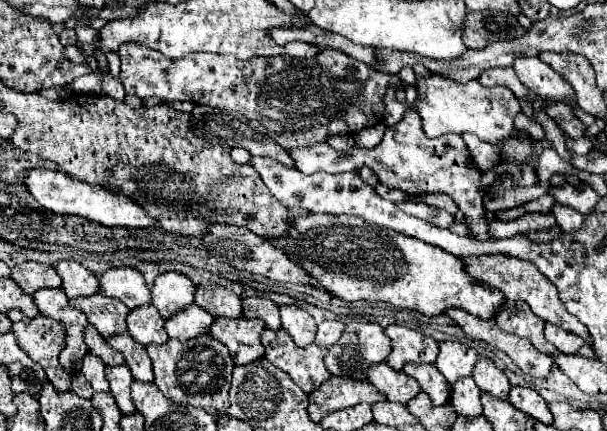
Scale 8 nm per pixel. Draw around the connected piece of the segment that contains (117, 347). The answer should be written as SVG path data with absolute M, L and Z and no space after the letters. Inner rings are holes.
M114 335L106 341L114 351L120 351L124 355L126 365L132 369L132 375L136 381L142 381L142 383L154 381L152 361L150 361L144 345L136 343L130 335Z

